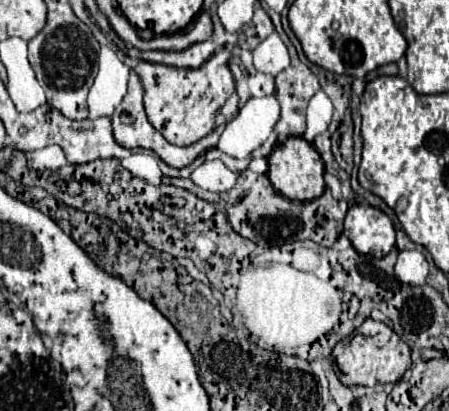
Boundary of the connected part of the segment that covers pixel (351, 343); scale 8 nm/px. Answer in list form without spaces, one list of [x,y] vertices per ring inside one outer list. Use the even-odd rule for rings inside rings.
[[[366,319],[352,335],[338,341],[332,351],[332,357],[338,367],[338,379],[346,387],[376,387],[396,383],[410,367],[410,347],[386,323],[374,319]]]

